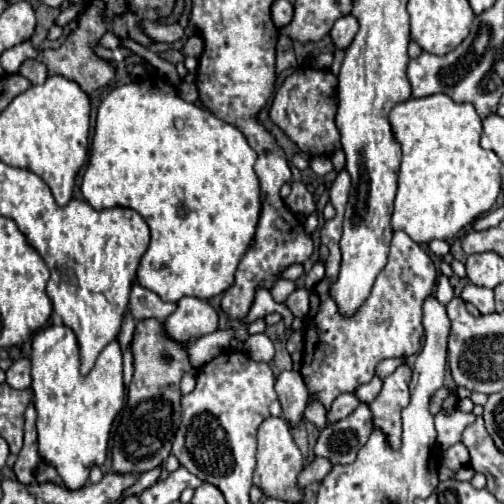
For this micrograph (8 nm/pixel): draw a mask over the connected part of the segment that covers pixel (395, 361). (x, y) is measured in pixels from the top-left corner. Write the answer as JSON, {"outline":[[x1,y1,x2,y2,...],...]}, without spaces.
{"outline":[[388,358,388,360,380,362,380,364,376,366,376,376,378,376,378,378,386,378,386,376,392,374,402,362,406,362,406,358]]}

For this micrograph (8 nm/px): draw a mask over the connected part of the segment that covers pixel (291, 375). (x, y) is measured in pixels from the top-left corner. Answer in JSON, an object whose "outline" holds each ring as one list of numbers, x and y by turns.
{"outline":[[284,370,276,378,276,392,282,404,282,418,288,422,290,428,296,428,302,420,306,402,308,402,308,388,296,370]]}

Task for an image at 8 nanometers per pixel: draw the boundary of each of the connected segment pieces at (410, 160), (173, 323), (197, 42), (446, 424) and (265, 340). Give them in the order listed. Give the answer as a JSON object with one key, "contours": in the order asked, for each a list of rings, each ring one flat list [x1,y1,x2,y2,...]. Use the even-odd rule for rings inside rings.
{"contours":[[[432,94,426,98,410,98,392,108,390,126,394,138,402,148,402,166,398,172,398,194,392,214,392,230,406,232,416,244,428,244,432,240,450,240,466,224,474,222,480,214,486,214,500,194,500,158,480,146,482,120,472,104,456,104,444,94]],[[186,296,178,302,176,312,164,320,162,328,168,338,188,346,218,328,218,312,206,300]],[[193,34,187,38,182,53,188,57,199,58,204,50,204,42,198,34]],[[460,410,440,412,436,414,436,430,438,430,438,444,442,450,448,450,452,444,456,444,456,434,460,436,462,430,476,420,474,414,464,414]],[[254,334,244,342,242,348,256,362,270,362,274,356,274,344,266,334]]]}

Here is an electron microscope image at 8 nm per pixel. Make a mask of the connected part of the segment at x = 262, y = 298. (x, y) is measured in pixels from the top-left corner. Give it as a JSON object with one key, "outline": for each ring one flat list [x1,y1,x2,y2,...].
{"outline":[[260,288,260,290,256,292,256,300,254,300,254,304,252,304,252,308,250,308,248,316,244,318,244,324,250,324,252,320,256,320,256,318,262,318,262,316,266,316,266,314,272,314,272,312,278,312,278,314,282,314,286,328,291,328,294,315,290,312,290,310,288,310,288,308,286,308,286,306,284,306,284,304,278,304,278,302,274,302,274,300,272,300,272,294,270,294,268,290]]}

